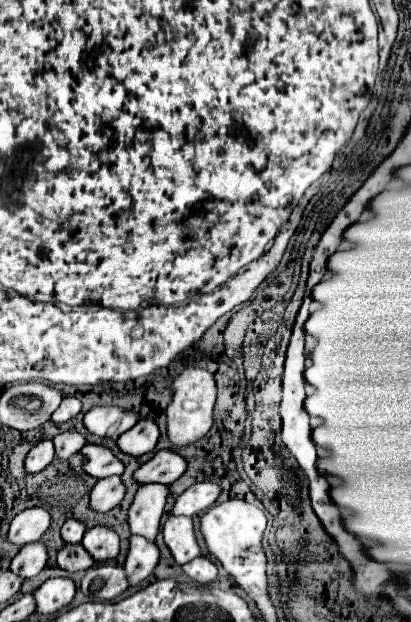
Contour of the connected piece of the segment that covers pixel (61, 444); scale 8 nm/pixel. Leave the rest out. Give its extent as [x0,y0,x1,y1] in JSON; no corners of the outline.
[53,430,85,460]

